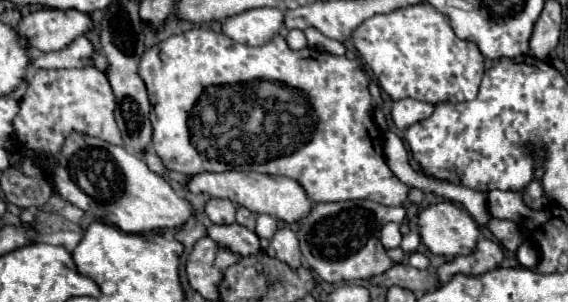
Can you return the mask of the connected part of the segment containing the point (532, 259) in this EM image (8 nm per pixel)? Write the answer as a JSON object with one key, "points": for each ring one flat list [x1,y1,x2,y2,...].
{"points":[[524,241,518,251,518,261,520,261,520,265,534,269,538,265,538,249,530,241]]}

